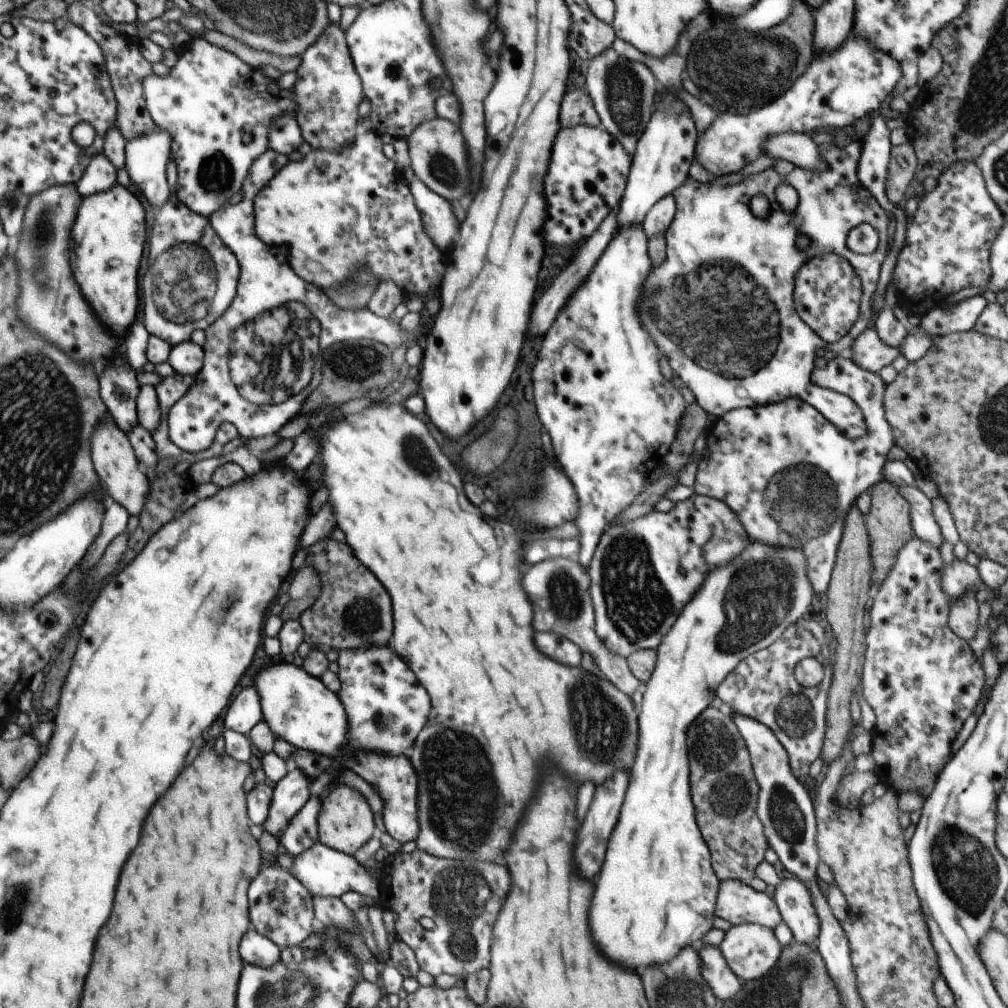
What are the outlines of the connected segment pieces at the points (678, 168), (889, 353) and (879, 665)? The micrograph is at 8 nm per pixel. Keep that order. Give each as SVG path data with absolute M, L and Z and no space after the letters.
M664 94L664 98L656 106L656 112L652 112L650 122L632 157L626 188L618 204L618 230L624 225L640 225L656 202L687 181L688 170L695 158L697 139L690 110L672 94Z
M873 326L863 330L851 346L852 360L864 370L878 373L884 366L892 364L892 360L901 354L901 346L897 349L888 346L877 335Z
M915 534L913 535L913 538L897 552L895 564L891 567L888 576L878 587L878 590L873 591L874 602L872 602L872 608L870 608L870 629L867 633L867 649L861 676L862 697L868 701L868 704L870 704L876 715L876 724L872 730L873 744L870 753L877 762L875 772L877 773L879 780L886 788L898 792L898 795L902 792L908 792L908 790L916 790L916 792L918 792L920 796L923 796L925 800L928 798L931 790L935 787L937 776L951 759L952 743L956 740L958 732L962 730L966 718L974 713L976 704L978 704L978 701L981 699L982 690L985 688L985 676L981 661L974 656L974 652L970 649L968 641L961 639L949 627L949 598L943 591L942 586L944 567L944 562L942 561L942 557L940 557L939 550L935 546L919 539Z

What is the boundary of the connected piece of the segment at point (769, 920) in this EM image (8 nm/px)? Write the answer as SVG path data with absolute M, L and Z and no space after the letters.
M738 879L719 881L715 916L728 920L732 926L756 923L771 929L776 928L783 921L774 899L770 899L765 893L754 890L749 884Z

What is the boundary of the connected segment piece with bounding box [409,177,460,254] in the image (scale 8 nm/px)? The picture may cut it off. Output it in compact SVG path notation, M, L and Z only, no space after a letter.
M418 177L409 184L409 189L423 216L426 234L444 254L455 242L460 226L450 201L432 192Z

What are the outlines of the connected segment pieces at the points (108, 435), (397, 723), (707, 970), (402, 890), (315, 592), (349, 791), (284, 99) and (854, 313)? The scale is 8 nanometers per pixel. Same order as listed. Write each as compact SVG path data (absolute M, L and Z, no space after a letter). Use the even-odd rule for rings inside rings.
M112 418L102 420L102 426L92 436L94 446L94 466L108 494L108 498L121 504L132 516L138 516L148 500L148 490L151 483L146 477L146 471L141 466L135 450L128 440L127 434L120 430Z
M388 644L362 645L357 649L337 650L339 653L337 662L339 666L339 676L341 689L338 691L339 699L342 701L349 722L349 745L345 746L346 754L358 752L376 752L376 754L392 754L408 756L410 748L414 746L416 737L428 720L430 714L430 696L417 679L417 676L410 670L403 658Z
M704 945L697 950L699 956L700 974L710 986L716 998L730 1000L734 994L740 992L742 980L736 976L727 965L721 950L712 945Z
M416 848L410 853L397 852L394 853L386 865L383 866L381 871L381 882L379 886L380 896L379 902L381 908L386 911L392 911L395 914L395 932L396 938L400 941L404 941L413 951L417 958L419 968L426 970L434 976L440 976L440 974L452 974L456 978L464 981L465 978L472 973L479 970L489 968L491 959L491 946L492 946L492 928L494 928L494 922L502 910L502 902L506 902L506 894L510 892L510 874L504 866L498 866L498 864L488 864L488 862L478 862L478 860L464 860L464 859L443 859L430 853L424 852ZM422 916L428 916L435 922L435 928L427 930L420 924L420 918Z
M306 565L293 572L290 578L290 601L283 606L280 618L285 623L299 620L301 614L308 610L321 594L321 576L312 566Z
M336 784L322 801L318 818L319 841L331 849L347 855L353 855L356 850L377 835L377 827L374 824L374 814L365 797L351 787Z
M202 36L194 38L189 44L180 48L178 47L176 50L179 56L178 62L174 65L174 68L171 68L171 72L167 76L160 77L154 74L145 78L145 102L149 105L153 121L157 123L158 130L169 132L172 135L171 154L172 160L177 164L177 183L175 191L178 198L189 207L191 211L209 218L209 216L212 213L216 213L218 209L222 210L222 206L224 206L236 192L242 190L242 182L244 182L244 178L248 178L254 162L269 148L269 126L272 120L279 117L282 113L294 114L297 104L293 98L292 89L278 90L276 84L274 84L274 80L266 78L266 76L260 72L260 68L250 74L250 66L244 64L238 56L223 48L218 48L210 44L210 42L202 38Z
M824 253L806 261L798 269L794 286L794 304L798 316L822 340L835 343L858 319L862 284L852 265L843 256Z

